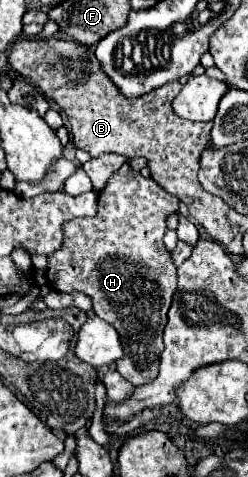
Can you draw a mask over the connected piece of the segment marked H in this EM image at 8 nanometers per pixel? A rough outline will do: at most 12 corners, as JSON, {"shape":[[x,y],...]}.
{"shape":[[127,163],[63,225],[49,287],[85,293],[127,381],[159,373],[179,199]]}

